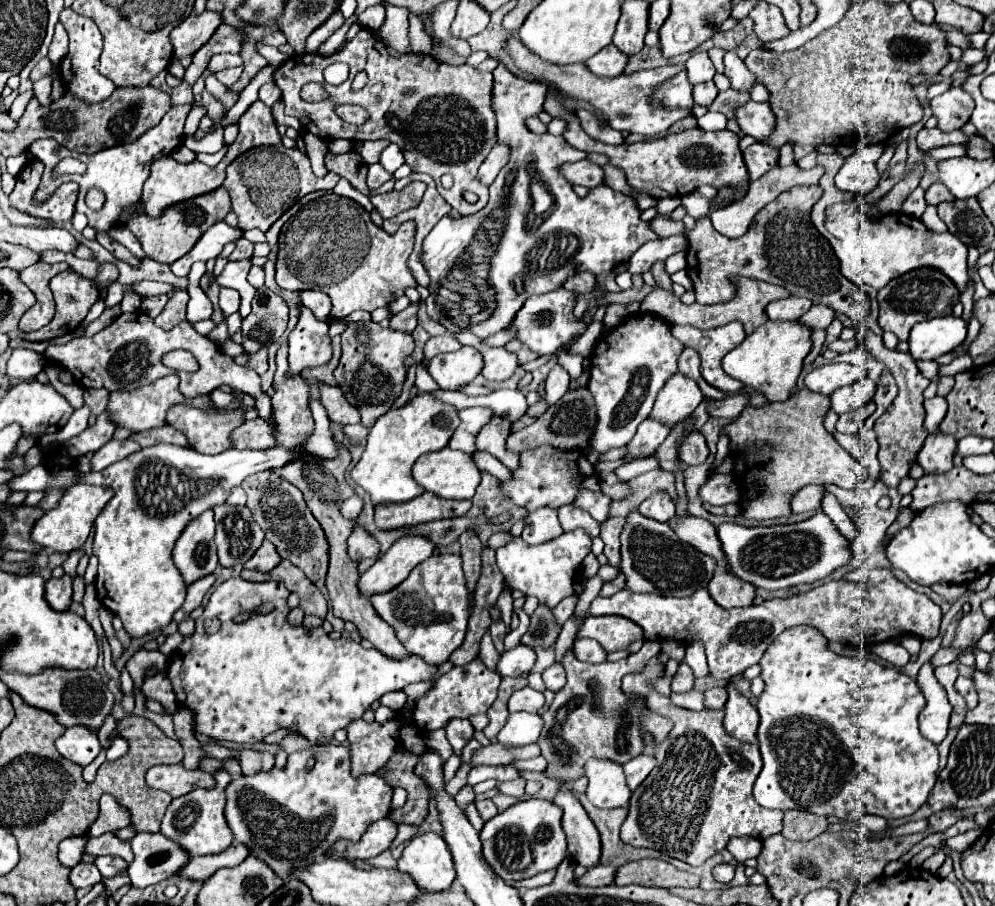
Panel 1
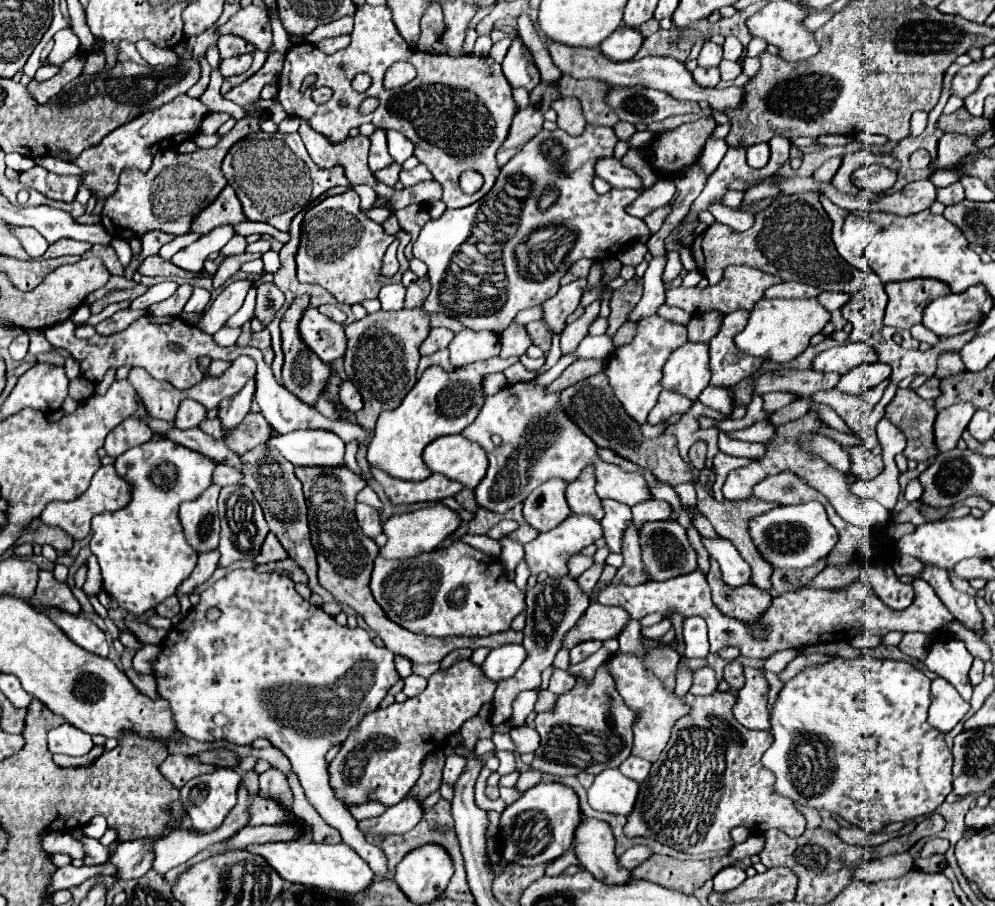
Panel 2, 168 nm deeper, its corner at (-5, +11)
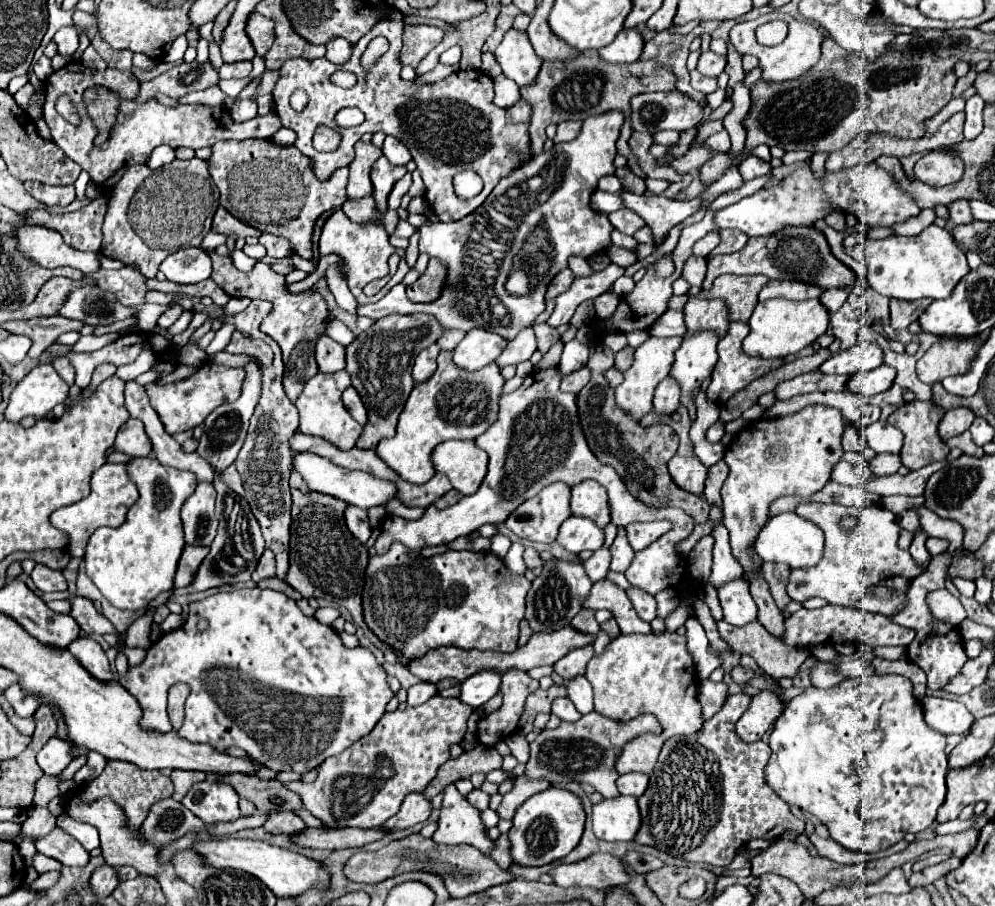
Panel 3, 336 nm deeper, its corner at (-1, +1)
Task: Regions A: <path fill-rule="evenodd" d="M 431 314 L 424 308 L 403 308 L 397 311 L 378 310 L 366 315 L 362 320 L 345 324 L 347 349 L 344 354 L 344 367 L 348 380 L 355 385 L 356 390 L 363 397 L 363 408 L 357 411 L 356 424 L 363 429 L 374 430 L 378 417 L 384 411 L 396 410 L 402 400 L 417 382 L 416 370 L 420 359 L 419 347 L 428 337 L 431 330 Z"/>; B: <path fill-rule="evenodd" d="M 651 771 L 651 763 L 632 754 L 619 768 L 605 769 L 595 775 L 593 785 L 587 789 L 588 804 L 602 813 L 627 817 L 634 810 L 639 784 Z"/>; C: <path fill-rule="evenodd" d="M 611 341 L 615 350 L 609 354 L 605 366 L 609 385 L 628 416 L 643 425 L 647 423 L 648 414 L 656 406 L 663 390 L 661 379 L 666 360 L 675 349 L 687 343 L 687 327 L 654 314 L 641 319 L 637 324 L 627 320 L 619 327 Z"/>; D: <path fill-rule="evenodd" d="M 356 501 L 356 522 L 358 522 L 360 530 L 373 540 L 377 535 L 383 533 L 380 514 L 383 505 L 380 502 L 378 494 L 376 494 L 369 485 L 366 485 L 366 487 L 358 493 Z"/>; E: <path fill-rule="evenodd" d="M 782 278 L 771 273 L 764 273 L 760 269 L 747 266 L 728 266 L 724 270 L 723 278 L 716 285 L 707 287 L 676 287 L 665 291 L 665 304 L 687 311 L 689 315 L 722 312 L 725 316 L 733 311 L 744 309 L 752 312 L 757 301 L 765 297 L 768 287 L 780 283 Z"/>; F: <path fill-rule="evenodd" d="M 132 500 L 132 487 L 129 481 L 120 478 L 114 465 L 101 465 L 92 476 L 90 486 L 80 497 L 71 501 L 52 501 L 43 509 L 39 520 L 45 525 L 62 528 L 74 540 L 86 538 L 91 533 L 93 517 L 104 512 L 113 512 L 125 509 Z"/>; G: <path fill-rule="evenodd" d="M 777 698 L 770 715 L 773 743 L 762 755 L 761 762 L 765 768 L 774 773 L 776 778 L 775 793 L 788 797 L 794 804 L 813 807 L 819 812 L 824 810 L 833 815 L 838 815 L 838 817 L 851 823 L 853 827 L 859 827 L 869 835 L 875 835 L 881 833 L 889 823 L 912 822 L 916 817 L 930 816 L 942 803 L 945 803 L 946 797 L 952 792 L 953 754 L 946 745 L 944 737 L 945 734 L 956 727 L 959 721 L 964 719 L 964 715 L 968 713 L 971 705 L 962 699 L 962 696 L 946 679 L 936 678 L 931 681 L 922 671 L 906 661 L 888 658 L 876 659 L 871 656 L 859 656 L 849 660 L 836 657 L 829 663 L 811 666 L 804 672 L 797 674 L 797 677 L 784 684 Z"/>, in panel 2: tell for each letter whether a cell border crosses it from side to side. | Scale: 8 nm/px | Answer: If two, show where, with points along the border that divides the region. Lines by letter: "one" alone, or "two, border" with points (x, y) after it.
A: one
B: two, border (619, 767), (623, 774), (639, 783)
C: two, border (637, 324), (632, 339), (627, 344), (619, 345), (615, 348)
D: two, border (357, 503), (367, 503), (379, 513)
E: one
F: one
G: two, border (931, 681), (926, 720), (933, 727), (945, 733)

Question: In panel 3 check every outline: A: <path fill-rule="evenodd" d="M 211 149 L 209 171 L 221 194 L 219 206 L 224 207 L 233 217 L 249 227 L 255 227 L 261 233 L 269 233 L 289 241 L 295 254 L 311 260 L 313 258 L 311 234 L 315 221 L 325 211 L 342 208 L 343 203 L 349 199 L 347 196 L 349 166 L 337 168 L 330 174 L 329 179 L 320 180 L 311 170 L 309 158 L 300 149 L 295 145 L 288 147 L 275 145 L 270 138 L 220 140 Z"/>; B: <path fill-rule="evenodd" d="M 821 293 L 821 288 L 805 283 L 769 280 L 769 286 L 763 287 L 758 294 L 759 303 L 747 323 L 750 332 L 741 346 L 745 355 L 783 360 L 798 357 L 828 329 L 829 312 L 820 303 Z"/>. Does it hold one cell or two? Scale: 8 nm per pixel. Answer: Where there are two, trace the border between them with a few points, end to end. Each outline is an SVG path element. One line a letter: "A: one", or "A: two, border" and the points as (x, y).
A: one
B: two, border (818, 299), (807, 298), (803, 301), (792, 301), (779, 297), (759, 302)

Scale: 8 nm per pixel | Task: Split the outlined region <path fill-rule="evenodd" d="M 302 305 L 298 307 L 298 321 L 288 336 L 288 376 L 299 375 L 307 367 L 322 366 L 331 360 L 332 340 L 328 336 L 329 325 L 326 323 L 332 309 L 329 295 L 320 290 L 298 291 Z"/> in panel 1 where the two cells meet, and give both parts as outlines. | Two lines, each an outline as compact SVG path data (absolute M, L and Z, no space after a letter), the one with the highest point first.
M303 290L298 291L298 296L302 305L309 308L316 319L327 321L332 309L329 295L320 292L320 290Z
M306 306L298 307L298 321L288 336L288 376L299 375L307 367L322 366L331 360L329 325L316 319Z

